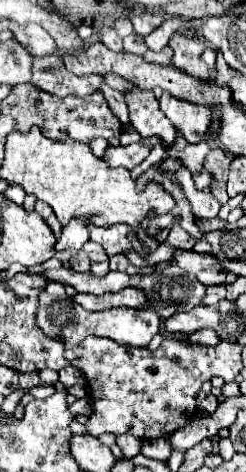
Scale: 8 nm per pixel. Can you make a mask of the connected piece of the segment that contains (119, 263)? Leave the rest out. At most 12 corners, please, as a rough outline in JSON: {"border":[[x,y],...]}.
{"border":[[124,255],[109,258],[110,271],[129,275],[151,274],[153,266],[133,266]]}

